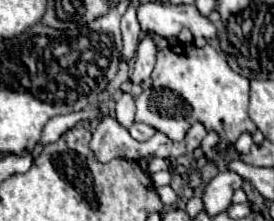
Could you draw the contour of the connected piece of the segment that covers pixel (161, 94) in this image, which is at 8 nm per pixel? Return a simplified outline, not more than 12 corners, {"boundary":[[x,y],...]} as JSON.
{"boundary":[[170,45],[134,91],[136,121],[182,141],[242,133],[248,79],[214,47]]}

